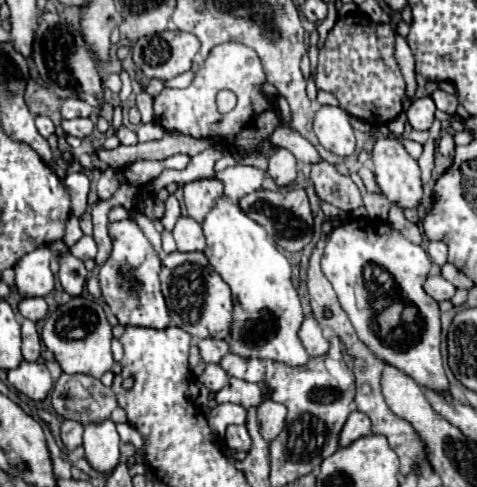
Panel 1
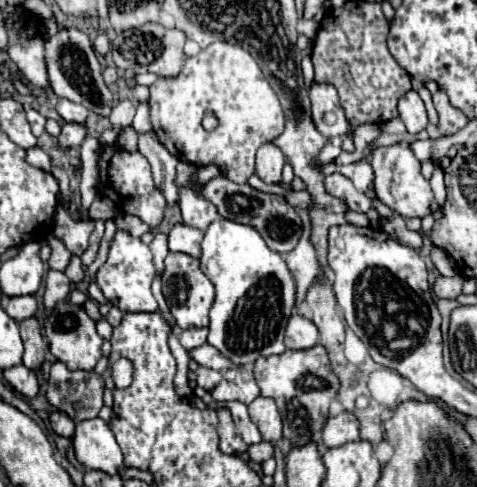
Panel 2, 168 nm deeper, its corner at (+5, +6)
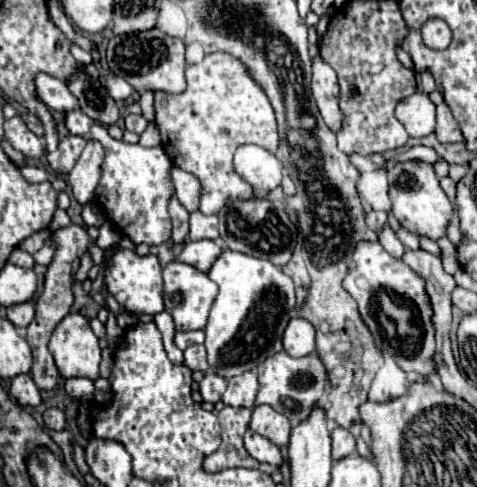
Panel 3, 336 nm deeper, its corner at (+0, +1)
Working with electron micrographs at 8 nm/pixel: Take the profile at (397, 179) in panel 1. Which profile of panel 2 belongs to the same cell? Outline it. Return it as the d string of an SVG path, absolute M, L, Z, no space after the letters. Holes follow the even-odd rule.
M394 144L394 146L386 146L386 148L376 148L370 156L370 164L372 164L374 176L376 176L376 180L374 180L376 196L392 212L396 212L404 218L424 218L432 212L430 206L434 202L434 194L430 190L430 182L422 176L420 162L408 144Z

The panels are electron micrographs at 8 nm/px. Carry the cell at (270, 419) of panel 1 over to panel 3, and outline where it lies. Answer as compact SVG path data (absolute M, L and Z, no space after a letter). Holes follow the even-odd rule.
M257 405L253 409L253 417L249 427L267 437L271 443L283 447L289 443L289 433L291 433L291 425L287 421L287 417L283 417L281 413L277 413L275 409L271 409L269 405Z

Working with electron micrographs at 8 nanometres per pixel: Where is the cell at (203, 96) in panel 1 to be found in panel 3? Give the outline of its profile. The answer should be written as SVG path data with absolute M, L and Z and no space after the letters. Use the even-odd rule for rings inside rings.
M211 53L205 55L199 65L189 65L187 89L181 95L155 91L155 111L155 123L173 165L193 173L201 181L201 213L219 213L231 199L253 197L251 185L235 173L235 149L245 143L255 143L275 153L279 147L279 133L267 93L263 93L263 87L237 57L231 57L231 53Z

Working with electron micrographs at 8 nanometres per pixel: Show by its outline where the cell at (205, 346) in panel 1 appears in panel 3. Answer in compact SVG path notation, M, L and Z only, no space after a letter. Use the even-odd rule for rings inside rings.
M189 331L189 333L175 333L175 345L179 349L187 349L195 343L203 343L205 341L205 333L203 331Z

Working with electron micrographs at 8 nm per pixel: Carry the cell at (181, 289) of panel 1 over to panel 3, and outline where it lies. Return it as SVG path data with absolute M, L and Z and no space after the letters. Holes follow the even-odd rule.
M171 261L163 267L163 301L165 301L165 311L171 313L177 331L195 331L195 329L205 329L209 309L217 297L217 285L209 279L207 273L195 269L193 265L181 263L181 261Z

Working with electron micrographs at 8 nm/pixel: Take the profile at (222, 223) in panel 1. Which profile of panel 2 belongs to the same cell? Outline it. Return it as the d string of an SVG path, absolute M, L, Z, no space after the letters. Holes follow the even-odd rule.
M218 218L214 224L210 224L210 228L206 230L206 236L202 240L200 268L216 288L216 298L210 308L208 344L212 344L222 356L226 356L232 364L238 364L238 366L252 364L260 356L282 354L286 350L284 328L286 328L286 322L292 314L292 306L296 300L294 276L288 270L282 256L278 252L266 248L266 242L254 228Z

